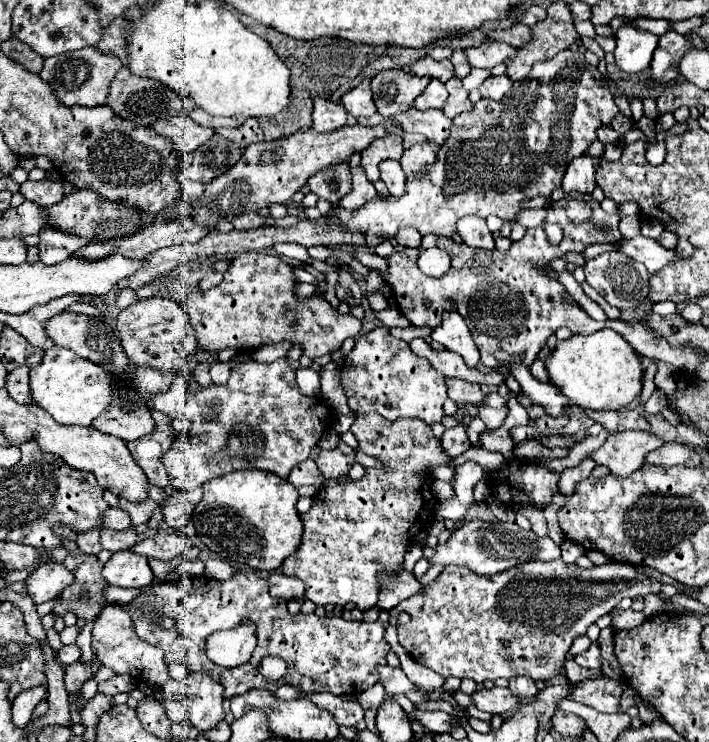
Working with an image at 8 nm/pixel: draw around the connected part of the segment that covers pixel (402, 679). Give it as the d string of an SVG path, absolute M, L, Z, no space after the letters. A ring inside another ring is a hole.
M379 666L379 682L385 686L387 690L387 696L393 696L393 694L399 694L399 692L409 692L413 688L413 682L407 678L407 674L403 672L403 668L391 668L391 666Z

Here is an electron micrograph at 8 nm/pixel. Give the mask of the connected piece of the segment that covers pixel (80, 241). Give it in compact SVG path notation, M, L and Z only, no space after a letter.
M45 228L41 234L39 244L39 260L43 264L59 264L67 260L73 252L87 246L91 240L67 232L59 232L59 228Z

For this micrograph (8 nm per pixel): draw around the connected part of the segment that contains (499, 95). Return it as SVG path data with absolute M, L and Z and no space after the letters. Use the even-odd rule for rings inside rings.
M503 74L503 76L489 76L489 78L479 86L479 90L481 90L481 94L483 94L485 98L497 100L497 102L501 102L501 100L505 98L505 94L509 92L509 88L511 88L511 80L509 80L507 74Z

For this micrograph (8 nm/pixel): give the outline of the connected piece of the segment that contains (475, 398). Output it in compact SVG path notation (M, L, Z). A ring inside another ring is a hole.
M445 378L445 384L449 388L449 398L455 400L457 404L473 404L473 402L479 402L485 398L479 384L475 384L475 382Z

